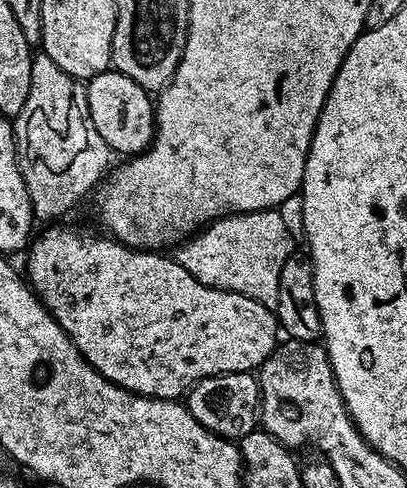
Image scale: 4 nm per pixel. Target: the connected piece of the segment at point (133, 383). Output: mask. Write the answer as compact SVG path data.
M65 223L50 224L32 238L24 272L83 359L111 383L144 397L172 401L184 398L195 382L208 377L260 370L261 364L278 348L277 315L263 303L235 291L211 289L199 283L172 256L161 257L165 255L157 251L134 251L100 232L88 233L61 224Z

